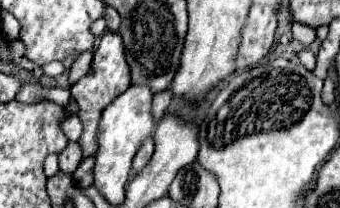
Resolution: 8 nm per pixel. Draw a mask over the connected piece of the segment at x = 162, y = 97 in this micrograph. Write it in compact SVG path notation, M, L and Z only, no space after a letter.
M169 89L155 93L155 97L153 97L153 117L155 117L155 121L159 121L161 113L165 113L165 109L171 103L171 97L173 97L173 93Z

